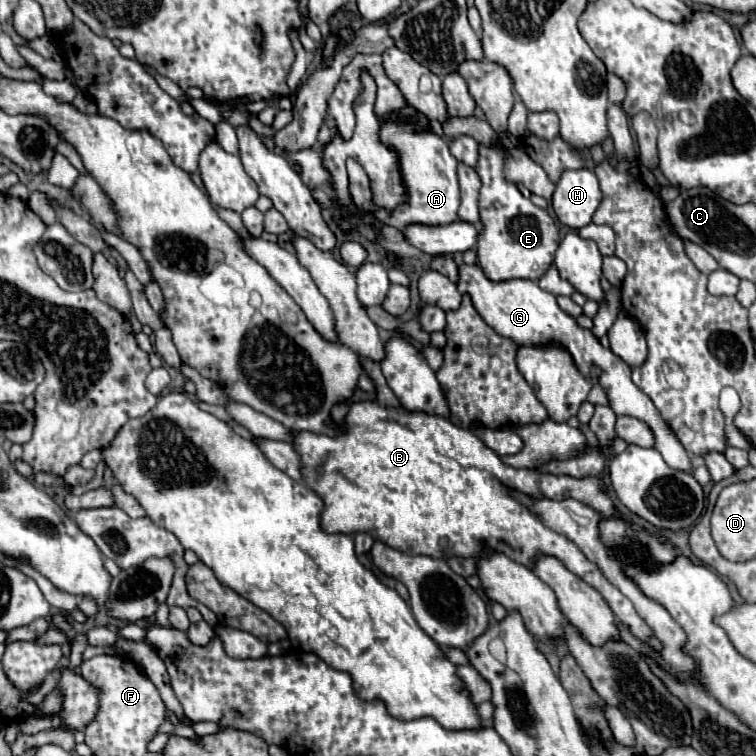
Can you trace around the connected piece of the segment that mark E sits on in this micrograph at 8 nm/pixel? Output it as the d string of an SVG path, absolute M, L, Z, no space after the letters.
M481 147L479 161L475 167L481 179L479 191L479 213L481 213L481 235L477 241L477 259L483 273L499 283L509 279L539 279L553 263L559 247L559 227L553 217L533 205L521 195L521 191L507 183L503 177L503 147Z

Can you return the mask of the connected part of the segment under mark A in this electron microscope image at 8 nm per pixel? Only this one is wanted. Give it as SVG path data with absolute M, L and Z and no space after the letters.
M419 115L419 123L385 123L381 129L381 139L399 151L401 157L401 173L403 173L403 183L407 187L409 199L401 203L395 211L379 209L373 199L371 199L371 187L369 187L369 177L365 175L363 167L347 159L347 171L349 171L349 191L353 205L357 209L371 211L381 223L405 229L413 223L419 225L447 225L459 219L457 209L459 209L459 183L457 183L457 159L449 153L449 145L443 137L437 137L435 133L427 131L427 119Z

